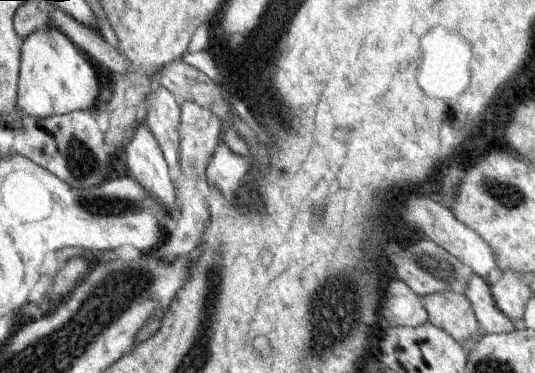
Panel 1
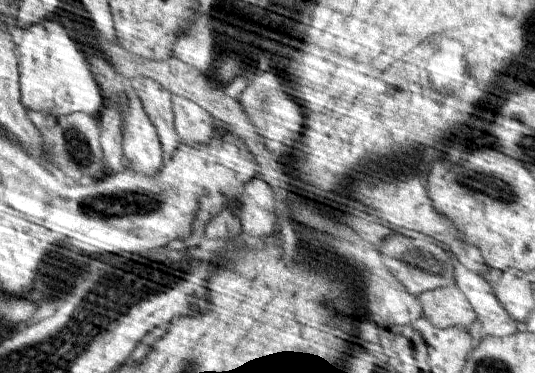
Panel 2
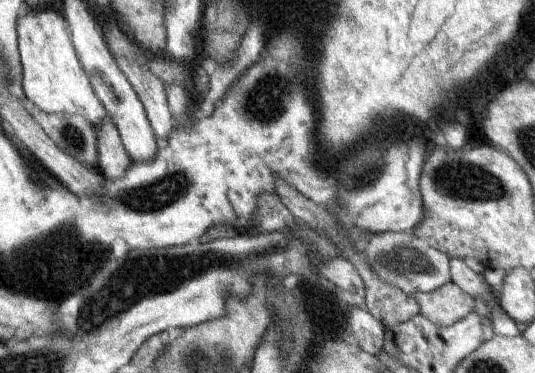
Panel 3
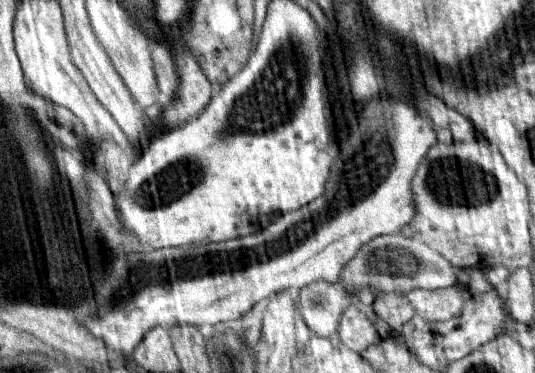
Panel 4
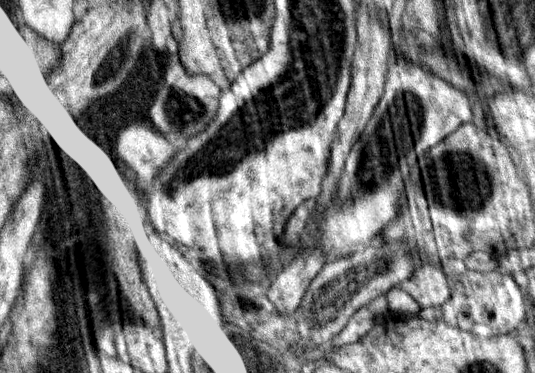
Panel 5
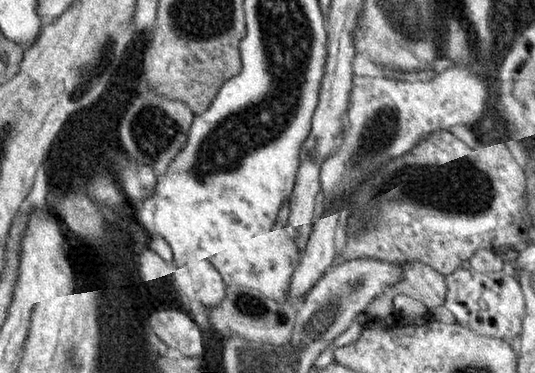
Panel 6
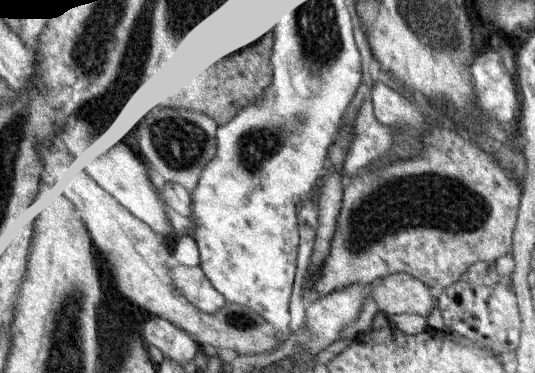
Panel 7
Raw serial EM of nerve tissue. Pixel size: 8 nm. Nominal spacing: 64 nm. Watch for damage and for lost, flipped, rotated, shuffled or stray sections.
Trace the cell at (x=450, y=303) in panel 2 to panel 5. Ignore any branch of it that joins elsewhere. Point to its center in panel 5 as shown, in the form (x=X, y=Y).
(x=428, y=285)

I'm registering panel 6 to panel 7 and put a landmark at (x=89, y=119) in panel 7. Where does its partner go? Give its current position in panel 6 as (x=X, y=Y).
(x=80, y=128)

